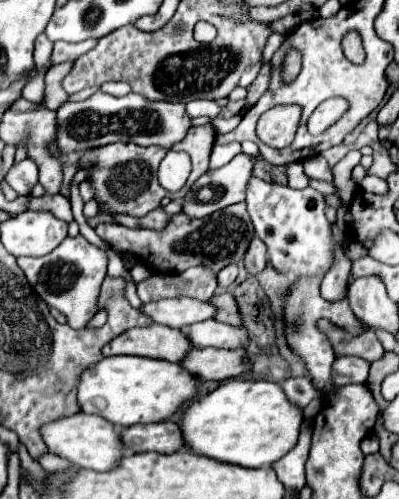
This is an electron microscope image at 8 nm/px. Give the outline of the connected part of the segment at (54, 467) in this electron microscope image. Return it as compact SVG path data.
M51 453L41 455L41 457L37 459L37 463L39 463L43 469L47 469L47 471L67 471L67 469L71 467L71 463L63 463L63 459L59 459L57 455L51 455Z

